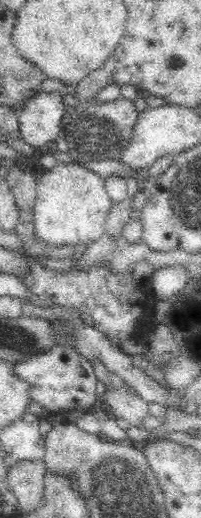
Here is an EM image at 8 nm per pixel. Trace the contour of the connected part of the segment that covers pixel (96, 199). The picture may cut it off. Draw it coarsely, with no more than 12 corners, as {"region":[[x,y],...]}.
{"region":[[83,162],[41,170],[39,238],[90,244],[113,202]]}

